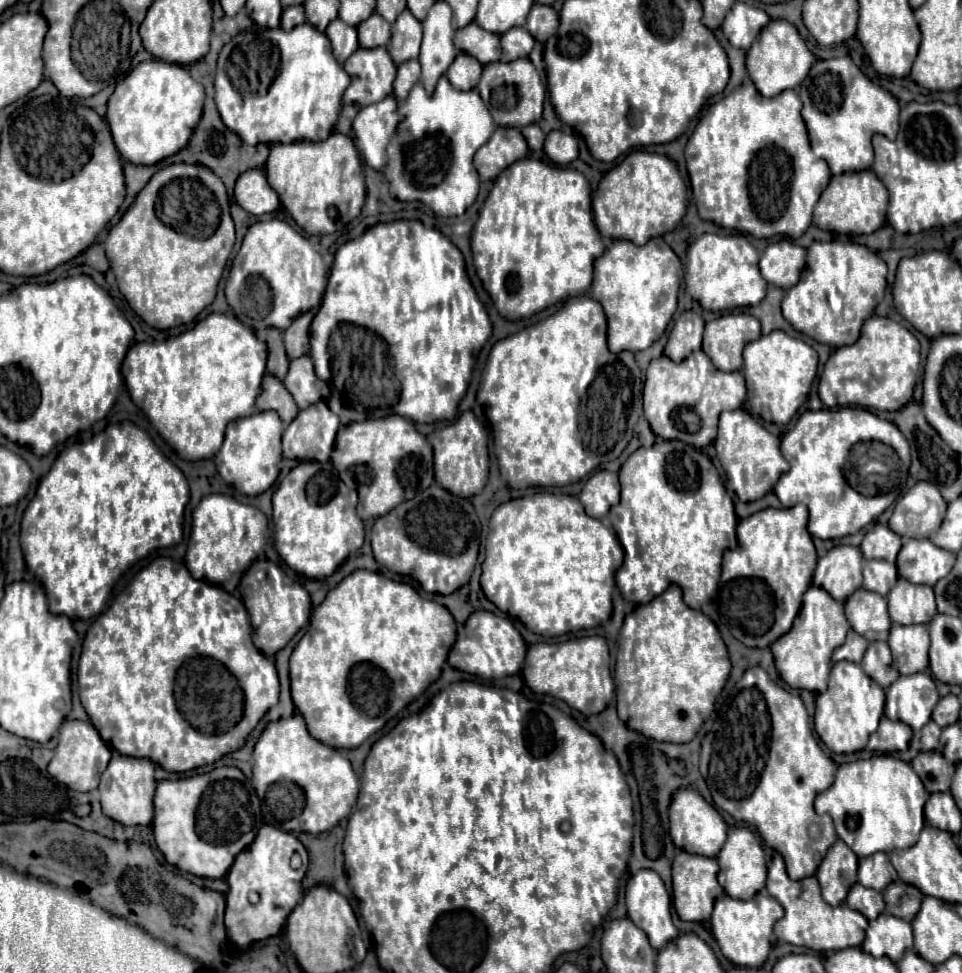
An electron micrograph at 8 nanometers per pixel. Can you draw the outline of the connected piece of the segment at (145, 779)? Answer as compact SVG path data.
M113 751L109 767L103 771L99 783L103 813L121 825L149 825L153 819L153 795L157 785L153 771L155 765L149 759L125 757Z

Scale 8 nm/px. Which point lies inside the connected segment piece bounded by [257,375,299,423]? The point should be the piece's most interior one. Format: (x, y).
(273, 395)

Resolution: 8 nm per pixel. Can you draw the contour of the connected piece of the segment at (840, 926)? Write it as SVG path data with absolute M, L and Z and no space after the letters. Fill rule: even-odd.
M775 853L773 859L769 861L767 891L785 909L785 917L779 919L773 927L773 933L777 935L779 943L801 945L801 947L809 947L809 949L815 949L815 951L839 951L839 949L857 947L857 945L863 943L867 919L859 911L849 909L845 903L839 905L839 907L831 907L829 903L825 903L815 877L791 881L786 873L783 857L779 853Z

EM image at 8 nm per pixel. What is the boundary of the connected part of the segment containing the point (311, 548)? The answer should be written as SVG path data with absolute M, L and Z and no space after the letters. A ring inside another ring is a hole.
M303 461L291 469L291 473L279 483L273 493L273 525L275 525L275 549L283 561L293 567L299 575L309 579L325 579L347 559L351 551L363 545L363 521L355 513L358 493L349 489L341 479L337 483L335 495L327 503L309 503L305 497L305 483L319 471L333 471L333 467L323 467L317 461Z

